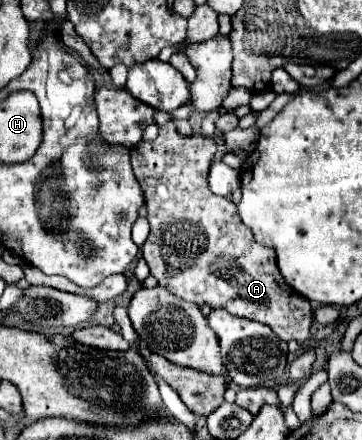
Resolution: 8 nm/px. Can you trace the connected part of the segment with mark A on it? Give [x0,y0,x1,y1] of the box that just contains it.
[132,121,314,343]

